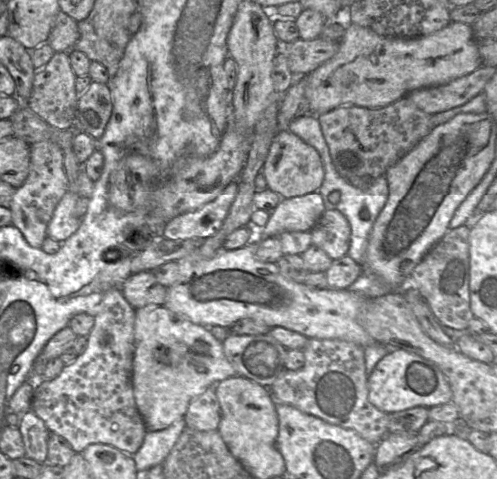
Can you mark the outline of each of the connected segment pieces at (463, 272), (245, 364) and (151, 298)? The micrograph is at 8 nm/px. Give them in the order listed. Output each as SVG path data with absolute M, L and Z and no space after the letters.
M468 225L448 230L410 275L410 283L418 289L440 324L459 331L467 331L475 317L470 306L469 233Z
M229 335L223 342L226 358L237 376L269 387L285 370L288 350L271 335Z
M143 271L130 275L122 284L121 292L134 309L139 309L163 305L167 288L157 281L153 271Z

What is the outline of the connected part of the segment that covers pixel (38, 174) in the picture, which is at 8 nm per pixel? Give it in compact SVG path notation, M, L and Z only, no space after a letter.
M51 141L31 144L28 176L16 189L9 206L12 225L22 233L30 246L41 248L47 237L46 230L53 211L67 191L68 182L63 167L63 149Z

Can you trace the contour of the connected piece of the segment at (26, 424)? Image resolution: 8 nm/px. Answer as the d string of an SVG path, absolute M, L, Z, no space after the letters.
M33 410L22 415L19 431L23 438L25 456L39 463L47 463L50 431Z

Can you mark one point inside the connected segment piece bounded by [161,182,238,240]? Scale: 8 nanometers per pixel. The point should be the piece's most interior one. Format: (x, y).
(205, 222)

